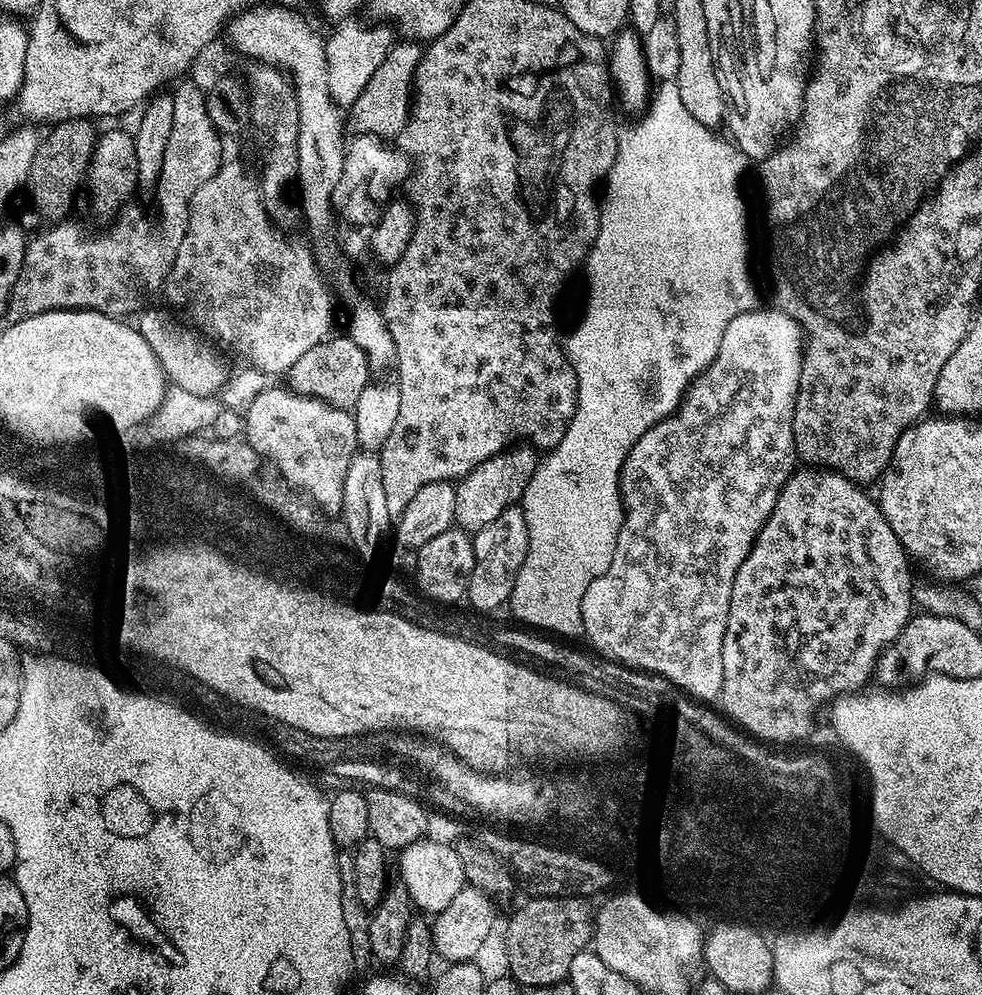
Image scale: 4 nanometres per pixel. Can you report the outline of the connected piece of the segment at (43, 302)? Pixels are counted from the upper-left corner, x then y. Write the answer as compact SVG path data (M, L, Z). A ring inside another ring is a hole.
M184 88L175 89L174 95L174 126L154 189L156 204L160 207L160 225L151 224L135 202L120 209L105 236L80 236L78 225L57 223L56 232L44 232L28 245L24 274L12 293L11 307L17 308L18 313L34 316L39 312L53 312L55 308L79 306L128 318L131 312L139 313L151 301L148 299L163 289L186 234L188 208L194 194L214 178L222 163L222 137L210 122L205 97L188 96Z

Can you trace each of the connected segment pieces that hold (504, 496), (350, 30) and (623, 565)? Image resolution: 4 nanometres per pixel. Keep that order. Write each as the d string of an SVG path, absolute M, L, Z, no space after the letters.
M513 446L474 466L474 470L470 470L470 474L466 474L456 484L455 523L467 533L475 534L498 518L508 507L523 501L524 491L536 472L537 463L537 449L531 446Z
M349 18L337 23L332 33L324 41L326 66L328 67L328 89L333 101L340 106L350 106L366 90L366 82L374 78L374 70L382 66L382 62L391 51L394 37L393 29L380 22L359 24L359 19Z
M760 306L754 312L738 314L738 318L734 318L734 322L726 326L726 334L722 334L722 346L718 346L714 362L710 362L705 372L697 376L696 381L689 386L684 403L676 409L676 413L658 422L650 430L646 430L642 438L638 438L620 471L620 499L624 502L624 521L618 534L614 558L606 574L590 582L582 600L583 635L588 636L589 642L597 648L592 647L597 653L607 654L613 661L631 669L662 676L697 701L719 701L720 693L724 691L722 642L726 634L726 618L730 614L730 594L734 578L738 574L738 566L742 566L742 562L750 554L752 543L762 530L766 518L770 518L770 510L774 510L774 502L778 502L782 486L798 464L792 423L803 357L804 338L800 325L779 308Z

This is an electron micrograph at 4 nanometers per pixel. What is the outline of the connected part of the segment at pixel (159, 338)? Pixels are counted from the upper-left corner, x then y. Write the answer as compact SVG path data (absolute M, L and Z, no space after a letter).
M145 307L139 313L138 327L142 336L146 338L146 344L154 350L160 365L164 367L165 377L173 385L185 388L192 394L215 397L223 388L230 372L229 369L224 369L223 362L212 350L213 345L203 344L195 331L184 332L183 326L175 320L177 317L171 311L163 312L160 308L152 307Z

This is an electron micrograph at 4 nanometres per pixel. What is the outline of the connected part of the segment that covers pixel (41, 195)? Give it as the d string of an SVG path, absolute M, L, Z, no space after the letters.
M91 119L87 120L61 120L58 124L53 124L47 130L48 137L45 135L41 141L40 148L37 150L37 156L34 158L33 169L30 170L26 185L26 193L32 199L32 204L40 208L40 216L44 220L51 222L60 222L65 219L64 216L72 208L72 199L76 196L79 188L85 187L88 179L88 167L92 164L92 155L96 149L98 131Z

